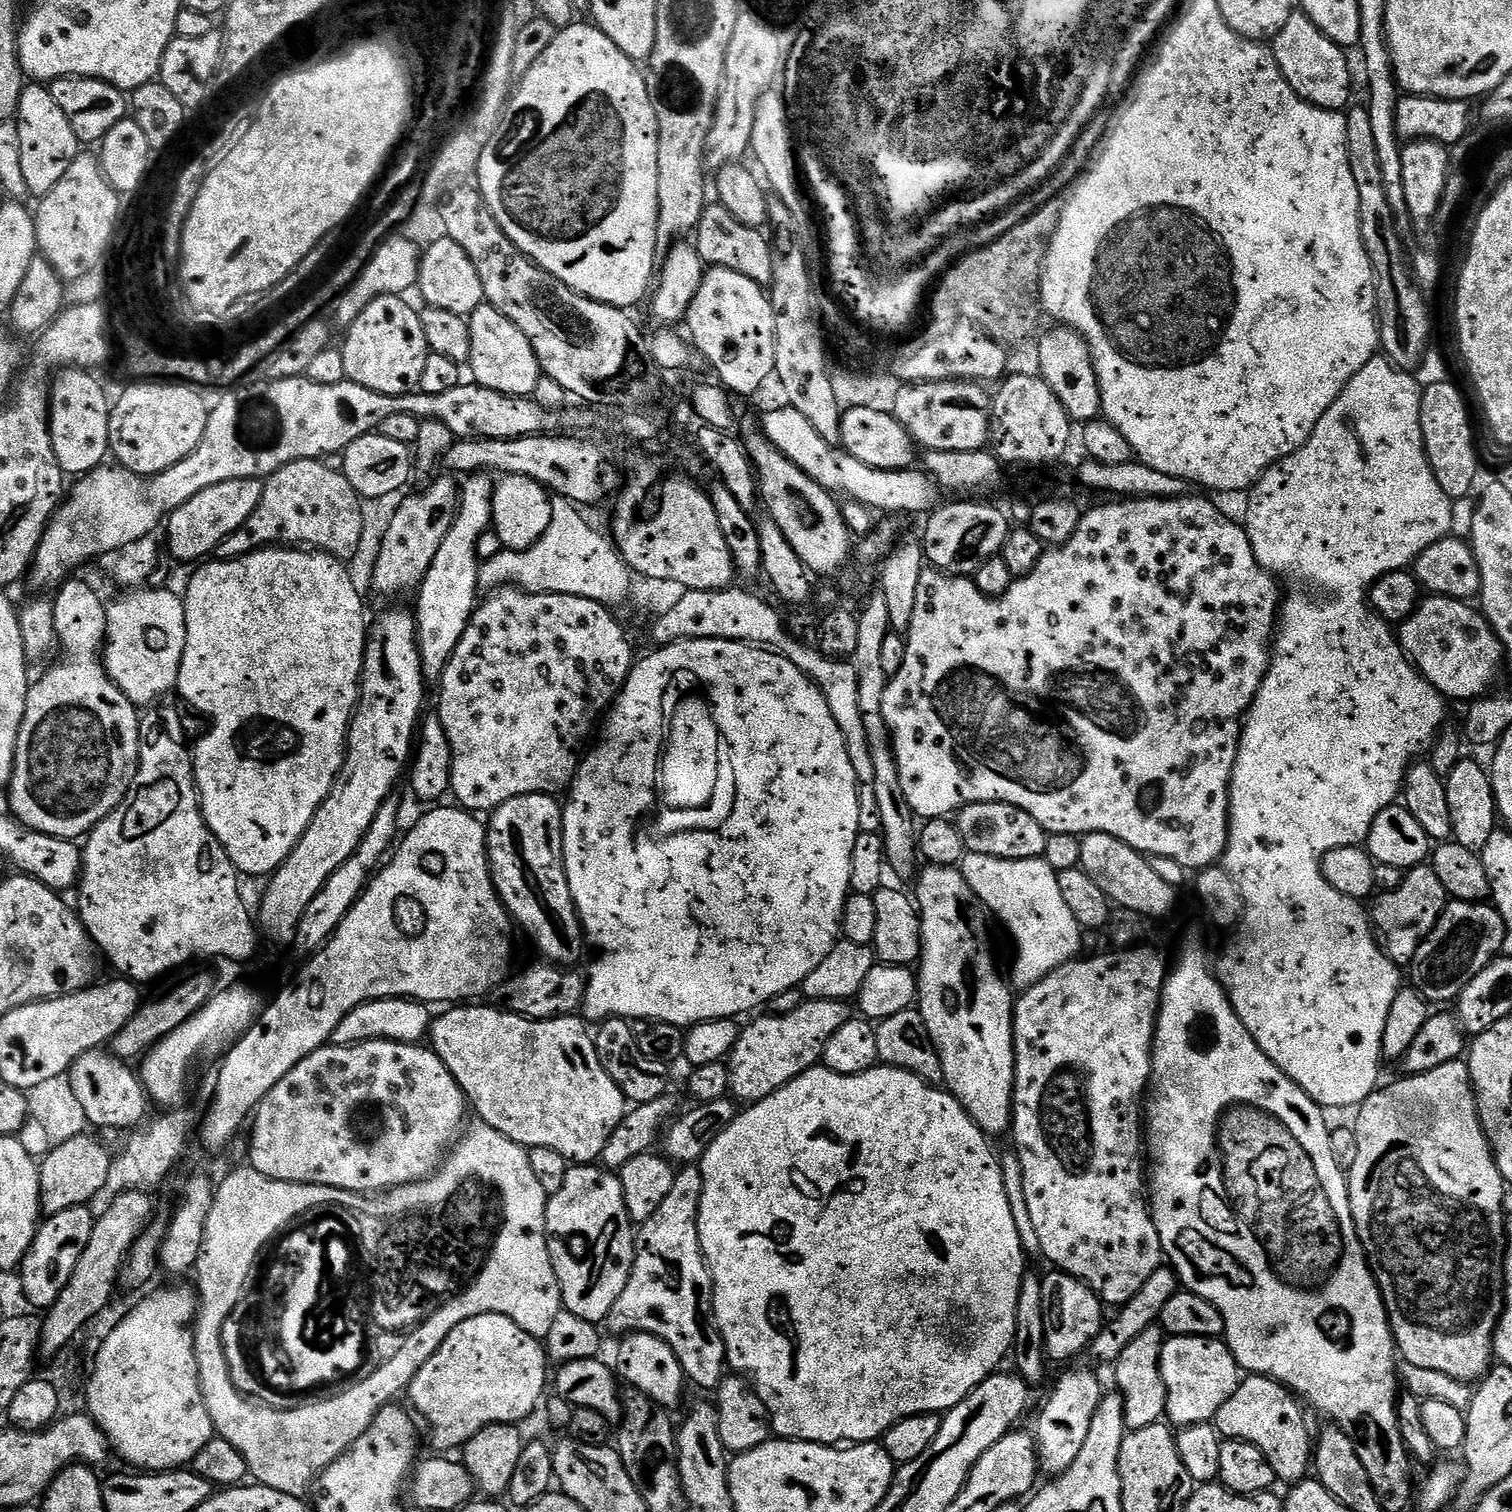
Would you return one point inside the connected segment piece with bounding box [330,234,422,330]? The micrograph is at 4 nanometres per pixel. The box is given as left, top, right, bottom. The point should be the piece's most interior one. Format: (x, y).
(394, 269)

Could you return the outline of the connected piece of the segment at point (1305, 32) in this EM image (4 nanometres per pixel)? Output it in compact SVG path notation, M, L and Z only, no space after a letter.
M1302 10L1293 11L1292 16L1286 18L1286 26L1282 26L1282 30L1278 30L1278 34L1272 37L1270 47L1273 58L1278 62L1278 70L1282 74L1282 78L1292 87L1294 94L1298 94L1298 98L1331 112L1338 112L1349 107L1348 99L1352 96L1352 72L1348 69L1349 53L1345 49L1339 48L1330 38L1326 38L1326 34L1322 34L1314 26L1314 22L1310 22L1310 18L1306 18L1306 14Z

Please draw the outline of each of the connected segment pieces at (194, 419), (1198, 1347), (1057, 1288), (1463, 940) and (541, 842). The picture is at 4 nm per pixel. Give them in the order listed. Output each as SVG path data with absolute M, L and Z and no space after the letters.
M132 382L117 400L115 397L108 414L108 447L114 460L116 456L115 463L139 476L157 476L160 472L170 470L174 462L182 462L182 458L190 455L198 442L202 442L202 434L206 434L210 404L209 401L204 401L204 396L203 391L187 382Z
M1168 1336L1160 1359L1162 1382L1166 1382L1166 1420L1177 1429L1215 1421L1218 1410L1235 1394L1242 1379L1242 1369L1223 1339L1211 1336Z
M1052 1270L1049 1271L1049 1273L1049 1276L1047 1277L1045 1275L1042 1280L1042 1310L1044 1311L1044 1321L1046 1322L1046 1350L1048 1351L1048 1359L1049 1361L1056 1362L1056 1360L1068 1360L1071 1358L1071 1356L1078 1355L1083 1348L1084 1351L1091 1349L1094 1338L1099 1334L1100 1331L1103 1330L1105 1326L1106 1315L1104 1316L1104 1311L1106 1311L1106 1308L1100 1297L1097 1296L1096 1293L1093 1292L1083 1280L1079 1280L1073 1276L1068 1276L1065 1272L1061 1272L1059 1270Z
M1452 900L1449 904L1444 907L1444 913L1438 918L1438 922L1434 926L1434 930L1428 937L1426 937L1422 943L1418 946L1418 950L1414 954L1410 965L1410 971L1412 971L1412 980L1410 980L1411 987L1415 988L1416 991L1424 995L1425 1000L1428 1001L1429 1005L1432 1006L1444 1006L1444 1004L1449 1000L1449 1002L1455 1001L1462 991L1475 976L1483 970L1483 968L1489 964L1491 960L1496 959L1497 956L1501 955L1502 949L1504 947L1504 920L1500 916L1500 913L1496 911L1495 907L1488 902L1469 902L1466 900Z
M552 794L510 798L487 821L488 865L496 893L513 921L532 939L545 961L576 966L584 956L586 933L564 869L564 809Z

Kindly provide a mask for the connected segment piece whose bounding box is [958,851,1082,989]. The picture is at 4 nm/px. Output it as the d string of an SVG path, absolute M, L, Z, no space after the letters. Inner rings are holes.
M965 851L958 867L981 905L1008 927L1016 943L1012 976L1021 989L1034 986L1058 970L1058 966L1077 959L1082 929L1062 899L1059 875L1044 859L1003 860Z

